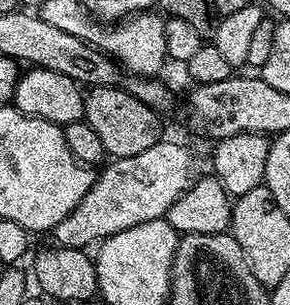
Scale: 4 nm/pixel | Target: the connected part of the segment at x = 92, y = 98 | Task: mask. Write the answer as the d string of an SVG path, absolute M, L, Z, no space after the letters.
M125 86L90 87L84 95L84 121L92 125L100 142L104 144L107 156L114 159L136 157L136 153L144 153L144 149L152 149L152 145L160 142L158 135L162 131L159 112L154 111L140 97L126 91Z

